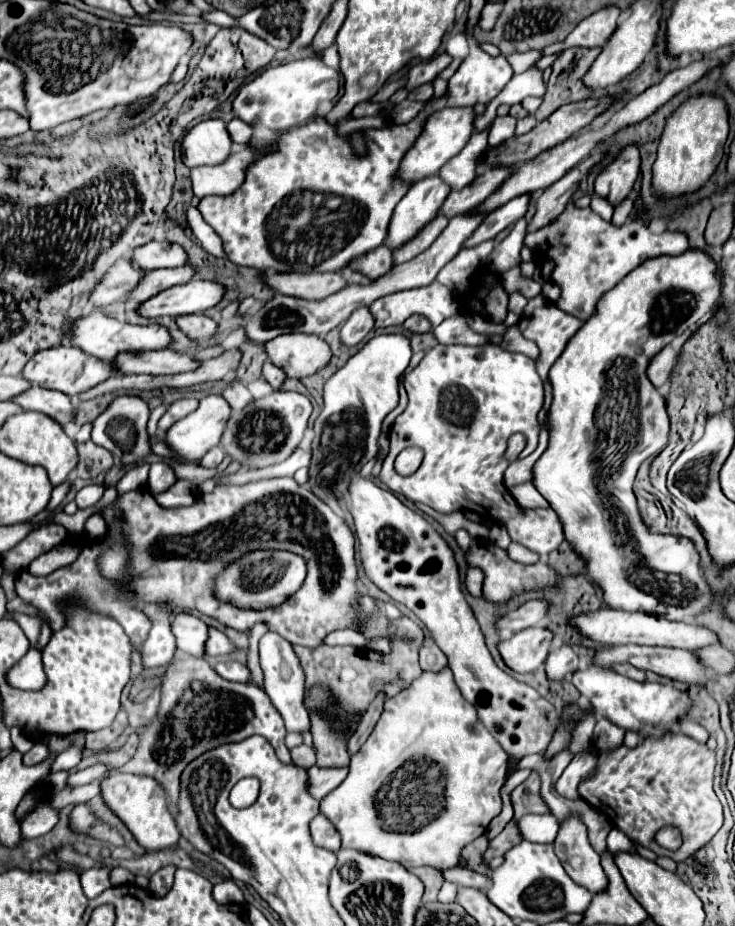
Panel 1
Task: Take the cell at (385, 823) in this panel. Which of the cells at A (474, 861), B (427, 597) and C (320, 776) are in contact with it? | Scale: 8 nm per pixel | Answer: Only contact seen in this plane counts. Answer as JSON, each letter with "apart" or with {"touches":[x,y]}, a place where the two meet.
{"A":{"touches":[471,841]},"B":{"touches":[477,712]},"C":{"touches":[337,786]}}

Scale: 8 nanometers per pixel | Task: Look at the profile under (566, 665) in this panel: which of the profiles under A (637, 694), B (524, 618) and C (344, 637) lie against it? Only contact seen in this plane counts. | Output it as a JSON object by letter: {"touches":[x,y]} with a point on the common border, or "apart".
{"A":{"touches":[575,670]},"B":"apart","C":"apart"}

